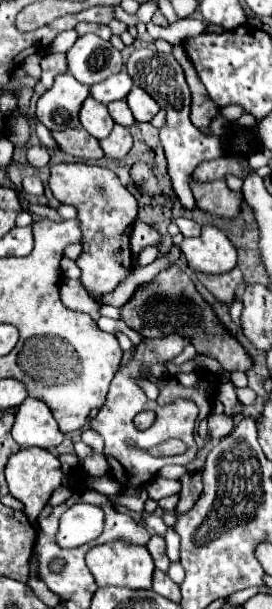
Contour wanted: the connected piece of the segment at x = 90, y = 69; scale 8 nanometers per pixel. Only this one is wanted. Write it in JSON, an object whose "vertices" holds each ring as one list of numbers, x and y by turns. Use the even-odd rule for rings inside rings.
{"vertices":[[95,34,79,36,79,40,67,52,67,62,69,74,87,86,103,82,123,66,121,52,115,50,111,42,105,42]]}

